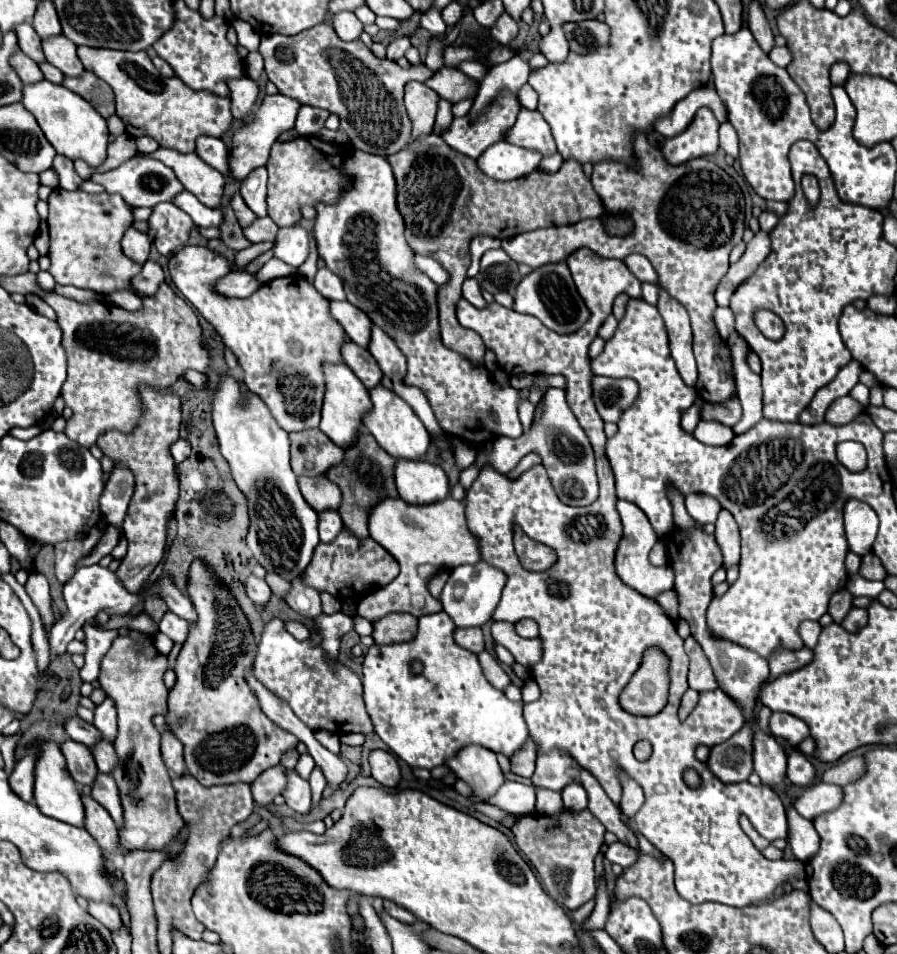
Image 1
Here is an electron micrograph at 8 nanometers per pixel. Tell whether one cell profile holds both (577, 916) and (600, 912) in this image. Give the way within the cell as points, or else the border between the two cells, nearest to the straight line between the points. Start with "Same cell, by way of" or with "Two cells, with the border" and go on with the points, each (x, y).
Two cells, with the border (581, 927), (583, 922), (587, 918), (589, 918), (591, 912), (593, 912), (593, 908), (595, 908), (595, 898)

